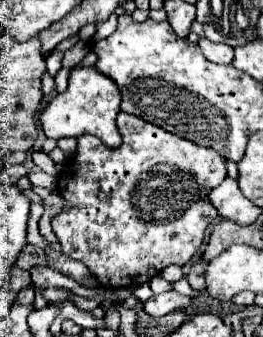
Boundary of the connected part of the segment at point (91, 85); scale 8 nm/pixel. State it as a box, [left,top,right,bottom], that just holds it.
[40,68,122,148]

